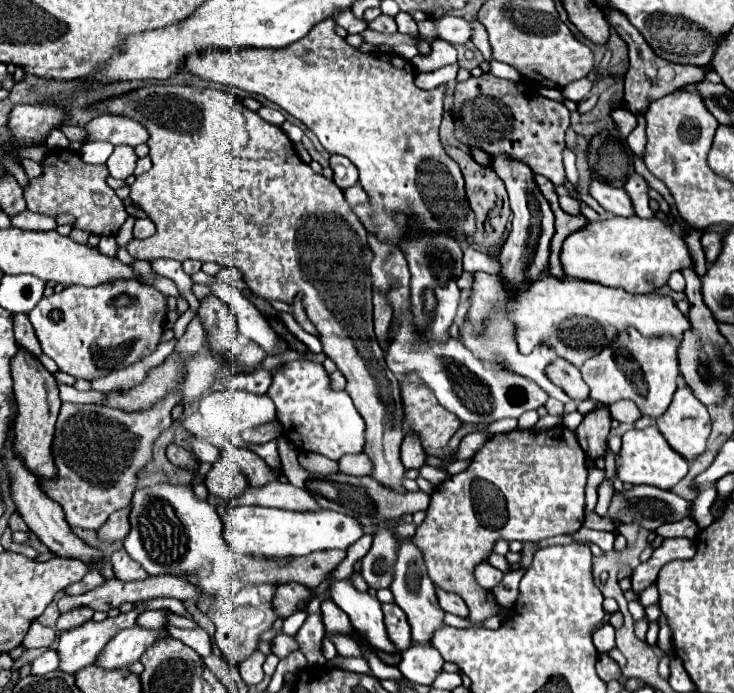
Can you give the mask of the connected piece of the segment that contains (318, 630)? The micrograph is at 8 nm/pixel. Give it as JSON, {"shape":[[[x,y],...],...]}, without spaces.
{"shape":[[[310,614],[296,634],[296,638],[300,640],[302,652],[304,652],[310,666],[325,666],[328,662],[321,651],[325,633],[321,614]]]}

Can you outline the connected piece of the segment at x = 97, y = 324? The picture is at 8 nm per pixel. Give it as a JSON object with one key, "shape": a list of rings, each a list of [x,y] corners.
{"shape":[[[120,280],[96,288],[68,286],[48,298],[44,296],[38,306],[28,312],[28,318],[42,352],[58,364],[60,372],[92,382],[156,350],[166,318],[166,298],[156,288],[138,280]]]}

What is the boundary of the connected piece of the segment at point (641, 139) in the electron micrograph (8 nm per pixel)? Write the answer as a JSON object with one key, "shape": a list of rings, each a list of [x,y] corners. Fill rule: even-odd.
{"shape":[[[636,114],[636,120],[638,120],[638,126],[636,126],[634,132],[626,138],[626,144],[628,144],[628,148],[630,148],[634,154],[642,156],[642,150],[644,150],[644,144],[646,144],[646,132],[644,132],[646,122],[644,122],[644,116],[642,116],[642,114]]]}

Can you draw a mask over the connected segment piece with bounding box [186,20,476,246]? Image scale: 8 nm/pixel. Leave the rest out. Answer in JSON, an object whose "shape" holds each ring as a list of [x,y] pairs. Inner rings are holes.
{"shape":[[[324,20],[324,24],[312,28],[304,40],[280,50],[246,48],[244,52],[202,52],[200,56],[188,58],[186,70],[204,80],[236,86],[268,98],[304,122],[304,126],[316,134],[320,144],[330,154],[346,156],[358,168],[358,184],[368,194],[368,204],[358,204],[354,212],[362,220],[364,228],[376,238],[400,246],[400,240],[414,232],[446,232],[456,240],[466,240],[466,234],[476,232],[476,216],[464,192],[462,172],[446,154],[438,138],[444,84],[434,90],[420,90],[414,84],[414,68],[408,60],[394,54],[392,64],[392,54],[362,54],[348,46],[346,40],[334,32],[334,26],[334,20]],[[394,212],[406,212],[412,216],[408,216],[406,224],[398,224]]]}

